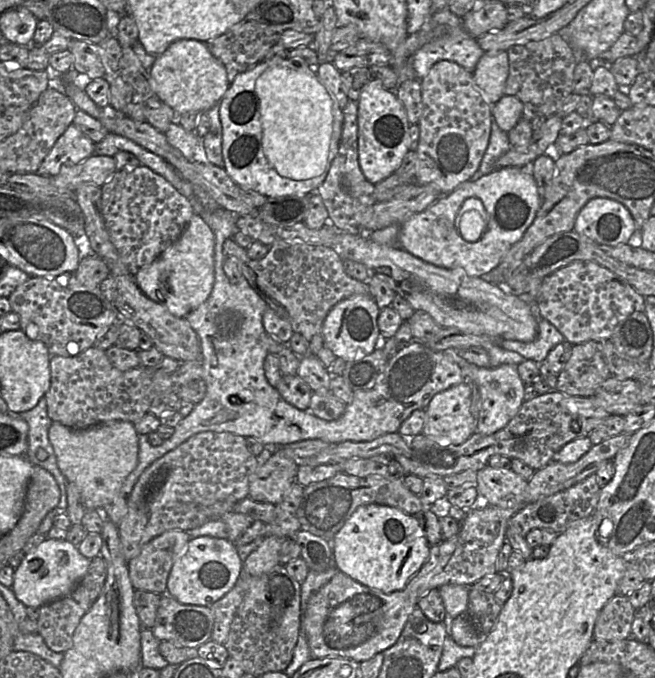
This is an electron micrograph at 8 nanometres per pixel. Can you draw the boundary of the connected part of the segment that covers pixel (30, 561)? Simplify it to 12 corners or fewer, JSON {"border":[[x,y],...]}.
{"border":[[46,538],[15,569],[11,589],[39,608],[70,594],[90,561]]}

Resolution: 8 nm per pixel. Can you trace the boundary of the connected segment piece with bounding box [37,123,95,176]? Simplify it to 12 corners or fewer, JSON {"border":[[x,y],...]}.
{"border":[[71,123],[37,173],[55,176],[95,154],[95,143]]}

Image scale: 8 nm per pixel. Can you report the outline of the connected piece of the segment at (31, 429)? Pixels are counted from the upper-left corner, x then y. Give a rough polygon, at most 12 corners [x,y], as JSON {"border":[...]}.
{"border":[[45,397],[33,408],[19,413],[28,424],[25,457],[39,464],[36,452],[54,453],[48,439],[53,421]]}

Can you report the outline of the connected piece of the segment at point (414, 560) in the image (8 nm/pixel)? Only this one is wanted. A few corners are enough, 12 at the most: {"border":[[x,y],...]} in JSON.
{"border":[[359,506],[330,541],[337,571],[385,594],[430,547],[415,516]]}

